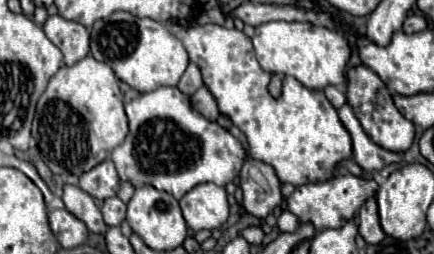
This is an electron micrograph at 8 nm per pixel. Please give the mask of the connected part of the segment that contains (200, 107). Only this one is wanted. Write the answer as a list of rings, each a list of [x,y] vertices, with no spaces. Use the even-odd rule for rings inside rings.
[[[200,87],[192,97],[190,97],[192,109],[196,109],[198,113],[202,113],[202,117],[206,117],[208,121],[216,121],[218,119],[218,105],[214,101],[214,97],[210,95],[210,91],[206,87]]]

